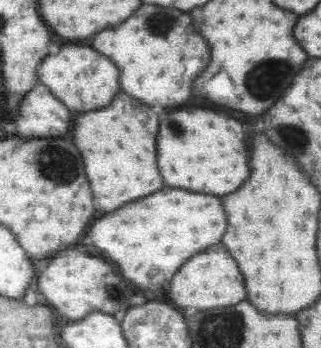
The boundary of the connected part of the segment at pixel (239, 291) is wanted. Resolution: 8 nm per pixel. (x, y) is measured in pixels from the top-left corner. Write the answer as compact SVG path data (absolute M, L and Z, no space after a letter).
M217 243L217 247L209 247L209 251L203 251L201 255L195 255L181 267L177 273L177 279L171 283L169 299L179 307L197 307L197 309L211 309L213 307L225 307L239 303L247 297L247 289L243 283L243 275L235 263L235 259L227 253L227 249Z

